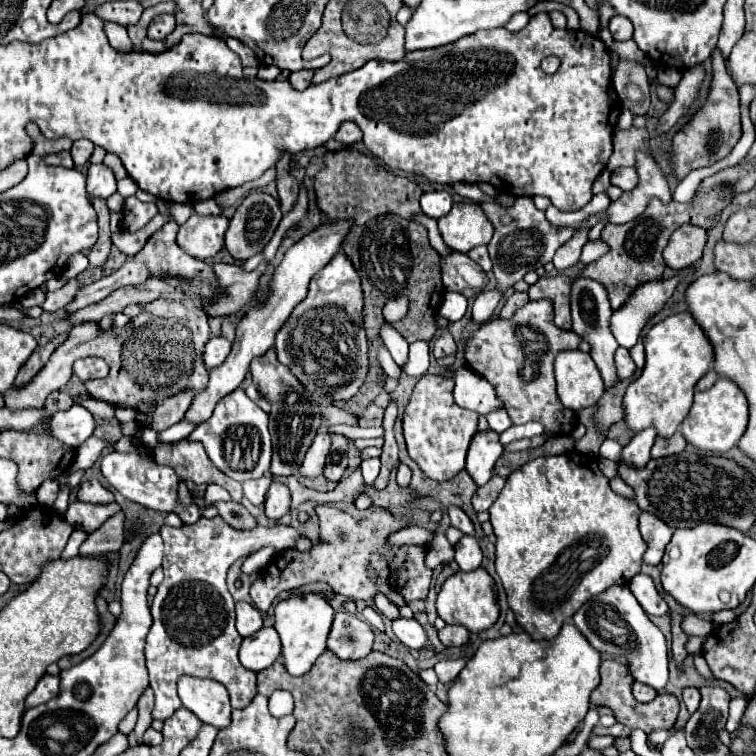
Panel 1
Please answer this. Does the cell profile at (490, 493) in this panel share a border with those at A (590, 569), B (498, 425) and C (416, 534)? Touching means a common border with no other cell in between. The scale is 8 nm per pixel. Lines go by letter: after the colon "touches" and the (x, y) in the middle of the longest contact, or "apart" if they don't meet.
A: touches (498, 494)
B: apart
C: apart

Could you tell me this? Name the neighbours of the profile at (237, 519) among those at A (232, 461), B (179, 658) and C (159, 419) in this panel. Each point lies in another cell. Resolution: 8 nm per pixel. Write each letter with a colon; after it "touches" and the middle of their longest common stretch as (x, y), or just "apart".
A: apart
B: touches (233, 526)
C: apart

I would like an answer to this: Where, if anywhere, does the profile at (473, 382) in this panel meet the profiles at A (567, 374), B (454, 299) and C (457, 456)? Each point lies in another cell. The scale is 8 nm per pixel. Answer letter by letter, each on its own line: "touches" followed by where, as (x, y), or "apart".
A: apart
B: apart
C: touches (457, 403)

